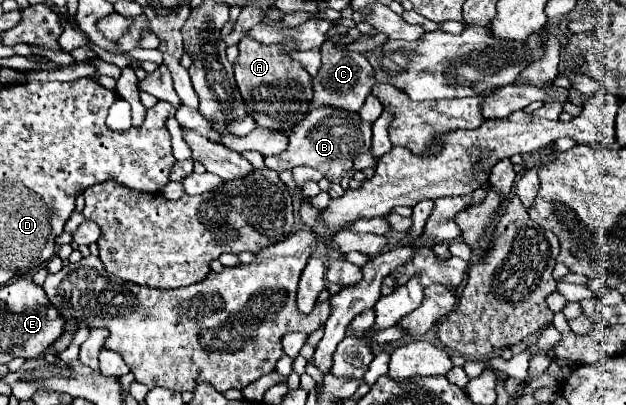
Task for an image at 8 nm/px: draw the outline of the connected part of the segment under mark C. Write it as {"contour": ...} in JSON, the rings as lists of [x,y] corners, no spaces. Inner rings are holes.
{"contour":[[[329,41],[321,45],[321,59],[323,65],[319,69],[319,77],[313,79],[313,107],[335,105],[341,109],[359,111],[365,101],[365,95],[369,95],[375,85],[375,71],[369,61],[361,53],[339,49]]]}

